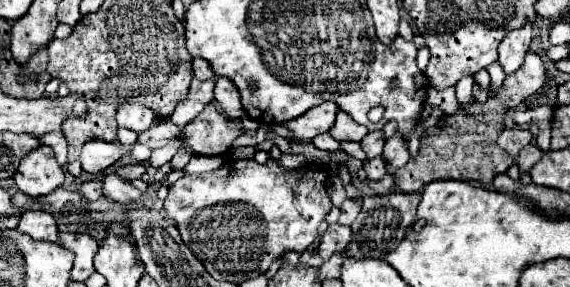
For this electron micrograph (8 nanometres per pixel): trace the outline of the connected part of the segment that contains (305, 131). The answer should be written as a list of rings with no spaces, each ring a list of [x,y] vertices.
[[[322,102],[320,106],[310,108],[310,112],[306,112],[304,116],[298,116],[290,122],[286,122],[284,126],[294,132],[292,136],[300,142],[310,142],[316,134],[328,132],[330,126],[334,124],[334,116],[338,112],[338,106],[334,102]]]

